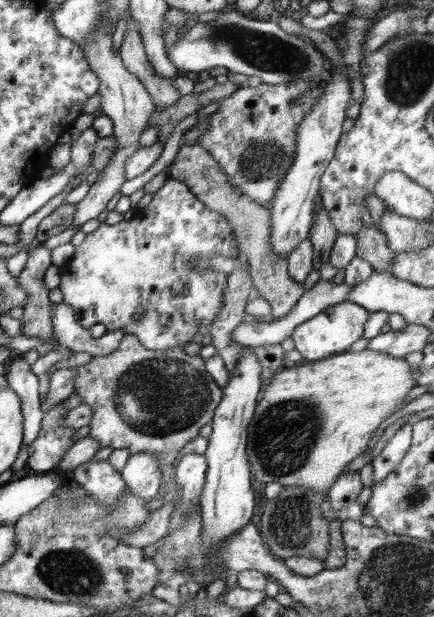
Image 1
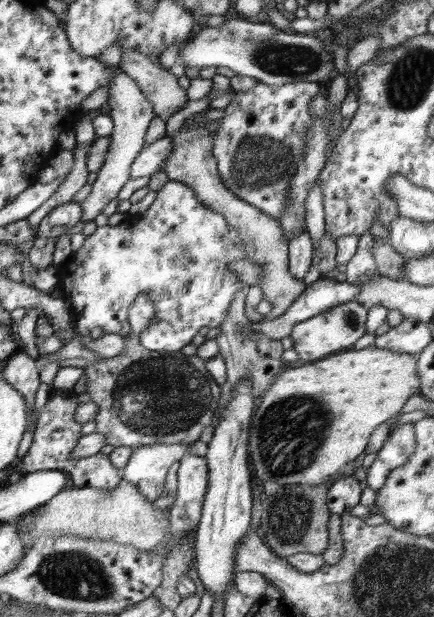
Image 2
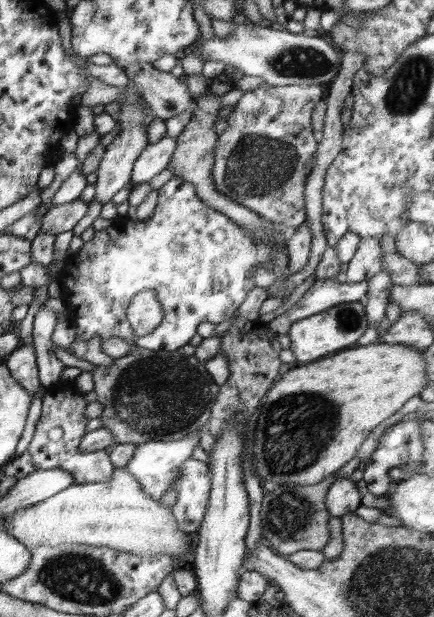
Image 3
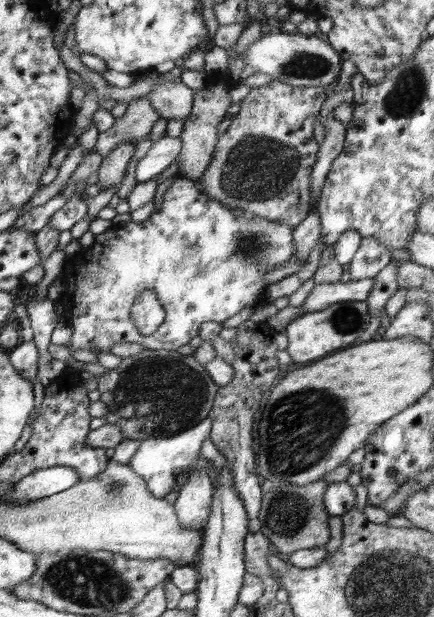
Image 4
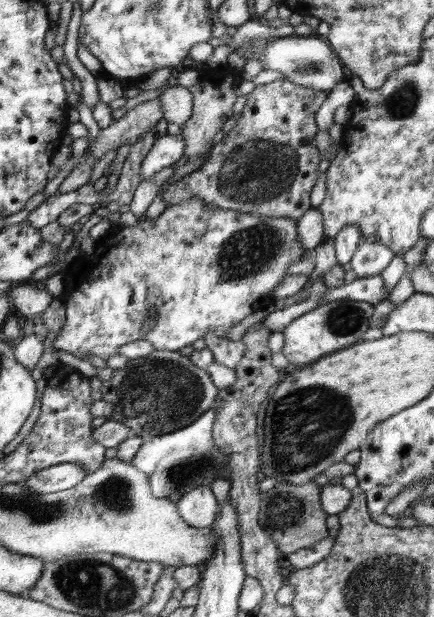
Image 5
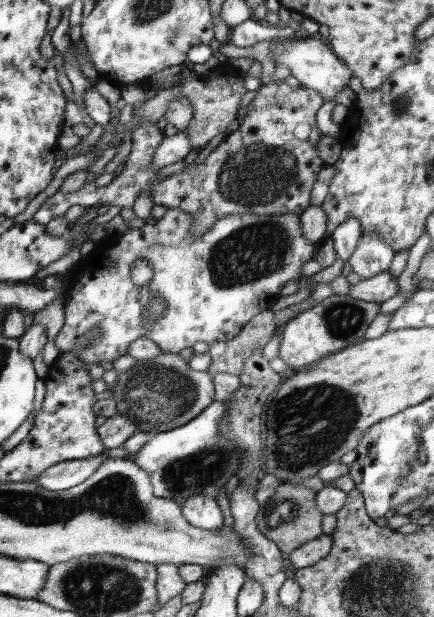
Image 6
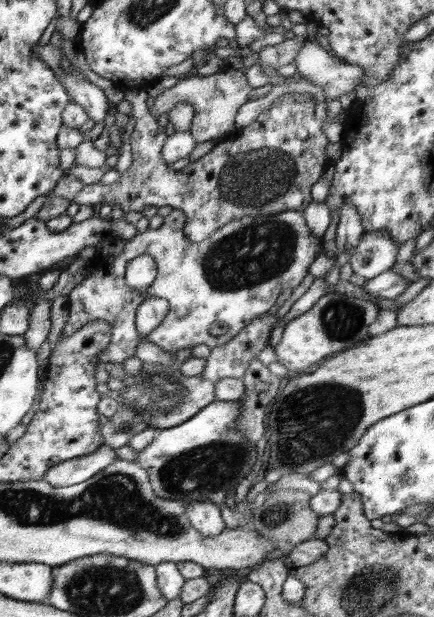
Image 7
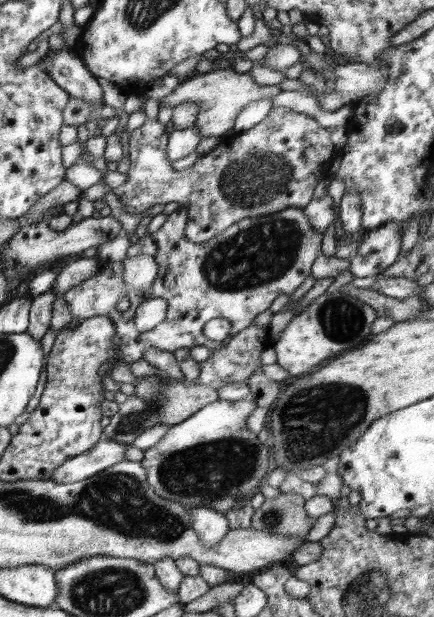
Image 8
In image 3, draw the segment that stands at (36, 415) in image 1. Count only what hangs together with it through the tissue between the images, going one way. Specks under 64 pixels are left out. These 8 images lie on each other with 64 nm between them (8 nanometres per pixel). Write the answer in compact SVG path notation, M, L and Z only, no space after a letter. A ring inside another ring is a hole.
M20 344L15 352L12 352L4 360L5 365L10 370L10 374L12 374L12 378L16 378L16 382L20 382L20 386L24 386L32 395L41 386L34 351L32 346Z

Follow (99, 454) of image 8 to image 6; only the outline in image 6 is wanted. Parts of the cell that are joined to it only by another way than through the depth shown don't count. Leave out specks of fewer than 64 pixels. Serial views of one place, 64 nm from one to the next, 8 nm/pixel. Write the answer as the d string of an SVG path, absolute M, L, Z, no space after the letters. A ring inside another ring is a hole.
M105 451L104 454L88 460L62 461L44 470L35 482L46 490L68 490L88 479L106 459L108 454Z

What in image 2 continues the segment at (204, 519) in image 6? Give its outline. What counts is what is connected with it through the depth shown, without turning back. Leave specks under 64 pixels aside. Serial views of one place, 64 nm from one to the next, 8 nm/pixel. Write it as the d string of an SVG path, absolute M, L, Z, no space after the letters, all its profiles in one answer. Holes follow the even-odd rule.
M182 457L177 471L177 492L168 512L170 530L175 534L196 530L202 516L202 501L208 489L208 466L205 457Z

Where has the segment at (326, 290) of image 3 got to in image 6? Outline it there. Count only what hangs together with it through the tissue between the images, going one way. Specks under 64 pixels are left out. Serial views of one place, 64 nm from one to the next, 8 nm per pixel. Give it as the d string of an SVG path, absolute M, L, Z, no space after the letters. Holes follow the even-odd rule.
M381 272L372 278L362 279L348 287L347 295L366 302L382 303L398 294L398 278L390 272Z

